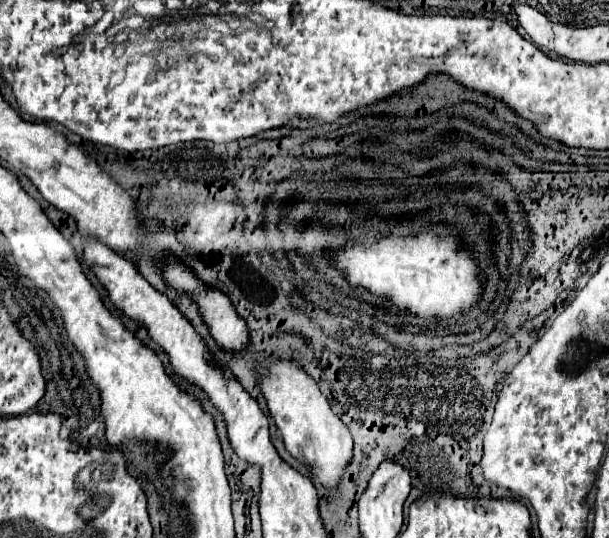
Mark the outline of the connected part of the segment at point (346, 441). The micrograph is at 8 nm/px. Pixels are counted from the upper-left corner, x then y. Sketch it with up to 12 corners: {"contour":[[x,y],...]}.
{"contour":[[290,361],[260,371],[288,453],[336,491],[352,435]]}

